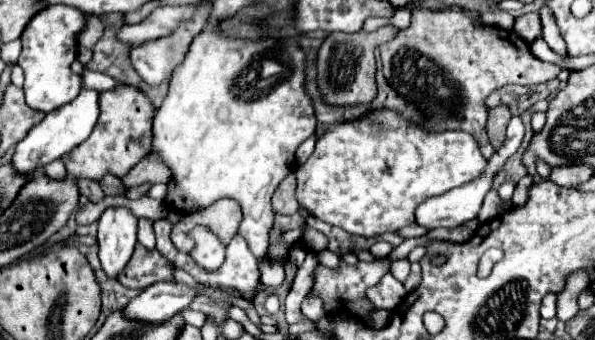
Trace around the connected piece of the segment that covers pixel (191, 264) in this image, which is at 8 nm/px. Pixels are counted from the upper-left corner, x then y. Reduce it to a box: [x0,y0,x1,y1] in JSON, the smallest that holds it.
[155,211,259,295]

